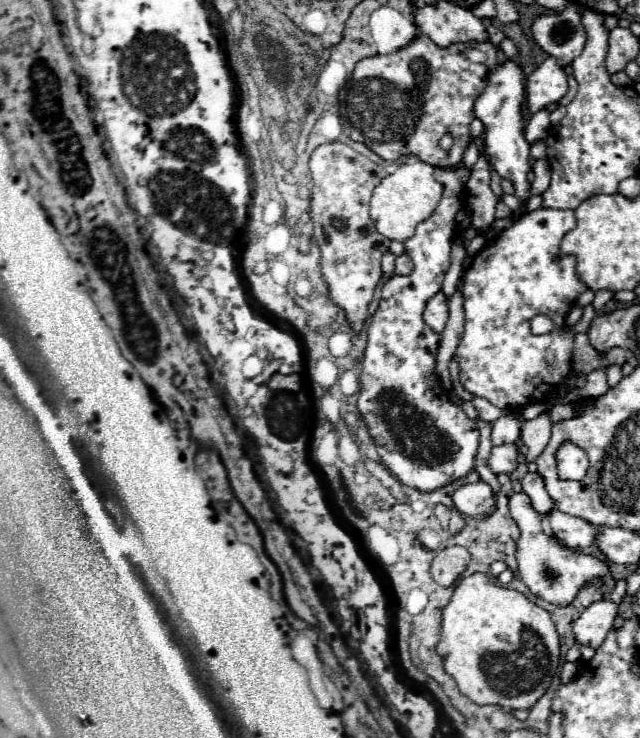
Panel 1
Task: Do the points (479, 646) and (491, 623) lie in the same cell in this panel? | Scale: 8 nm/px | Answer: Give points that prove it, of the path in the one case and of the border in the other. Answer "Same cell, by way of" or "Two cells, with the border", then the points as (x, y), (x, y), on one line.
Same cell, by way of (486, 639), (495, 628)

